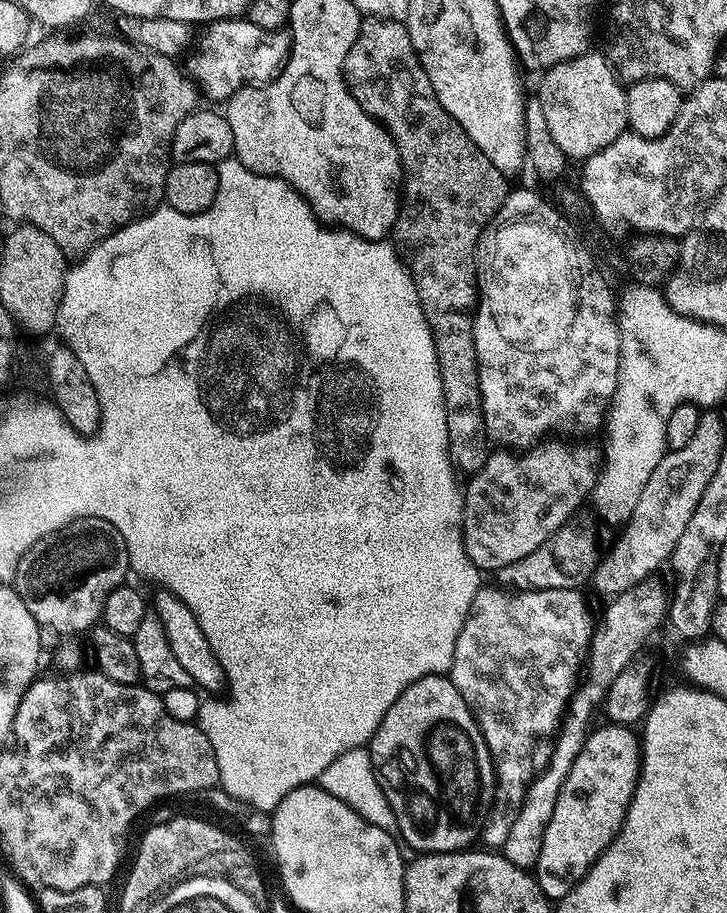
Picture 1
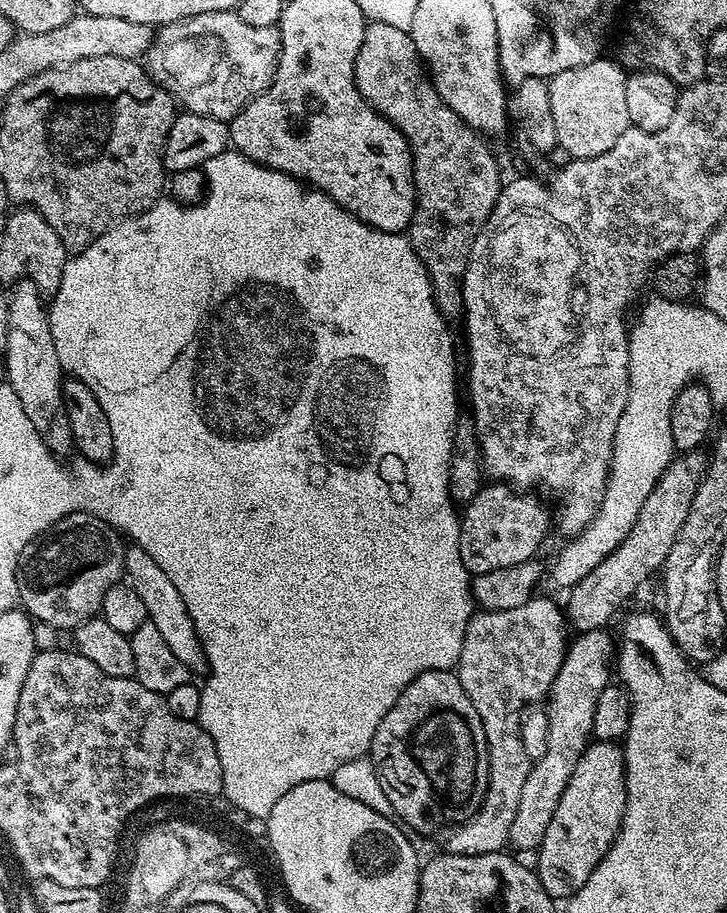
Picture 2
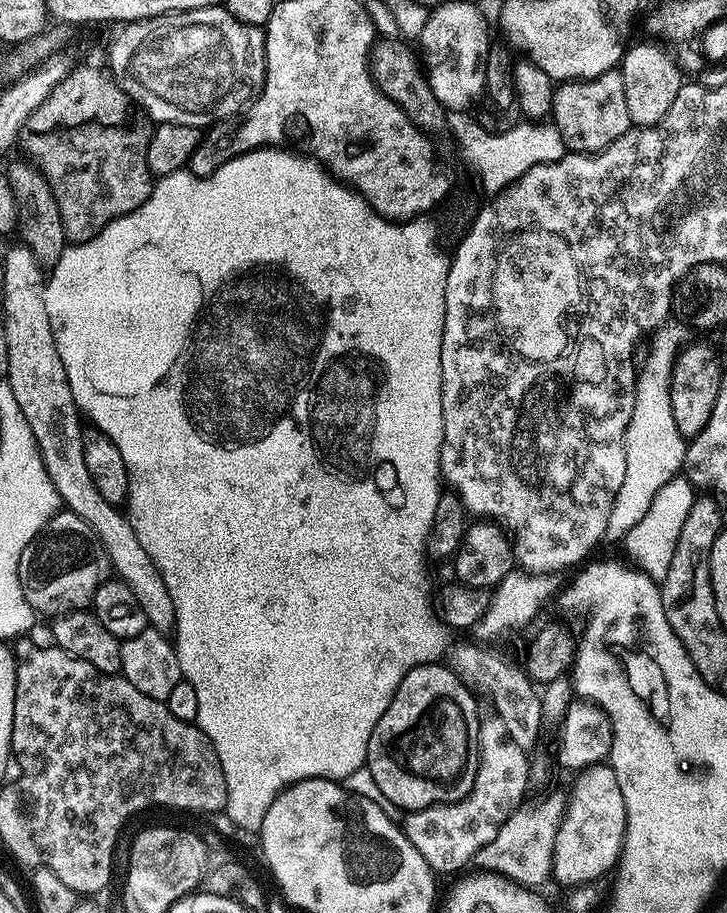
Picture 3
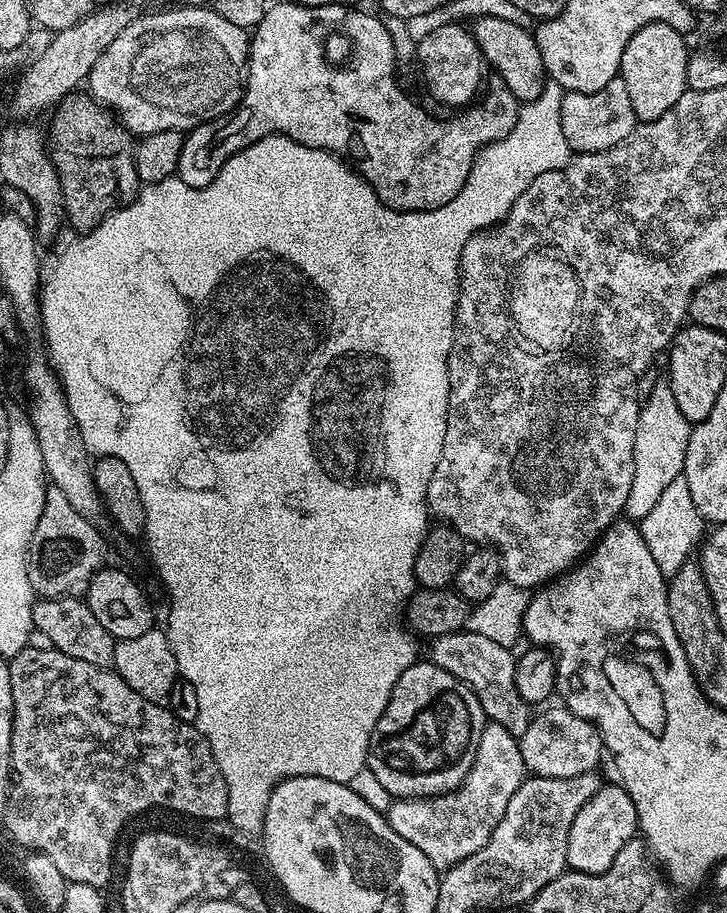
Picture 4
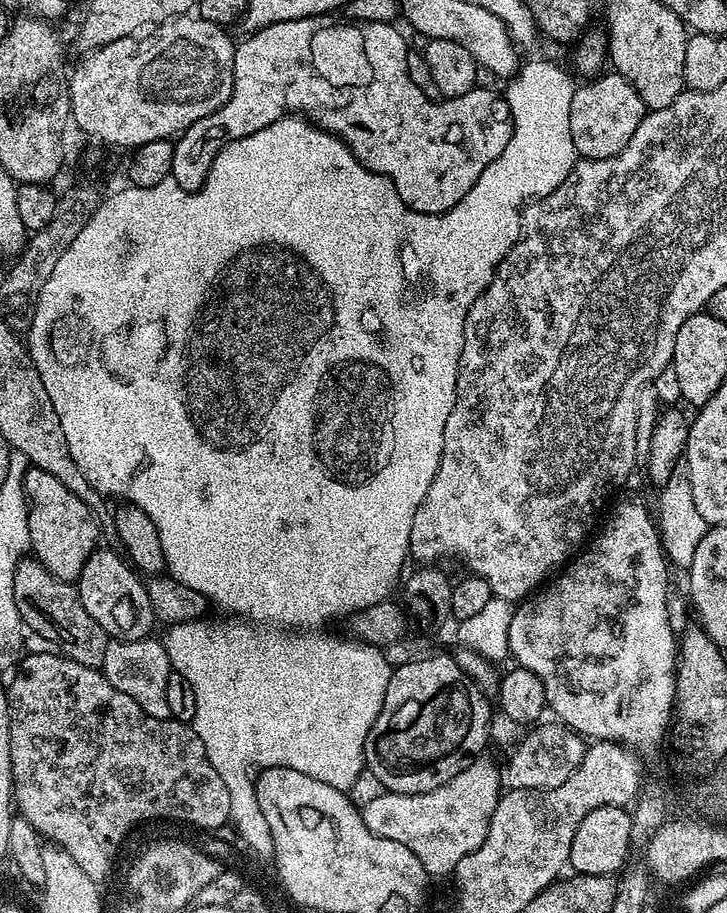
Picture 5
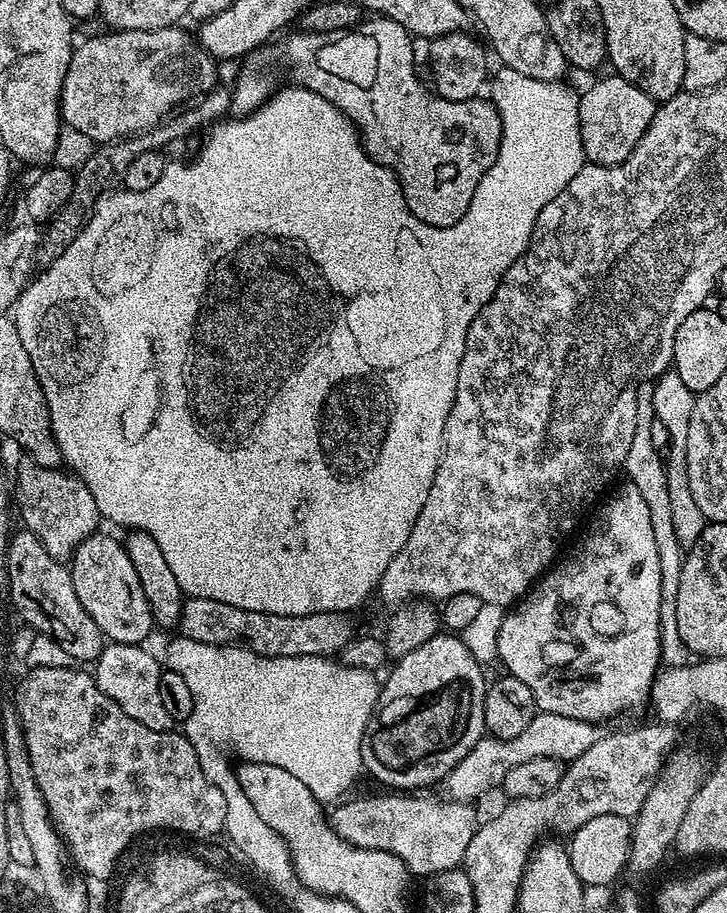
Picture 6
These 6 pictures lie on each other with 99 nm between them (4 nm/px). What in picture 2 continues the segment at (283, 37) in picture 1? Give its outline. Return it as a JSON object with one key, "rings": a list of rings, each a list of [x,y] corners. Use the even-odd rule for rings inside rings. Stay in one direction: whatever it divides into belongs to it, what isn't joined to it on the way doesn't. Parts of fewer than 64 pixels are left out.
{"rings":[[[231,11],[194,15],[161,25],[153,35],[144,60],[151,79],[166,89],[185,111],[228,122],[244,108],[248,100],[269,88],[276,76],[280,54],[281,34],[278,26],[247,25]]]}

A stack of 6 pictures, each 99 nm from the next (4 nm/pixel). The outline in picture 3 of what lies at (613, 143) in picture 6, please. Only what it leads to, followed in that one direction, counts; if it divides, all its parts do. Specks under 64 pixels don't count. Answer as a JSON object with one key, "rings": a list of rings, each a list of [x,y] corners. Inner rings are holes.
{"rings":[[[619,70],[604,72],[598,78],[589,80],[569,79],[569,84],[564,84],[552,93],[552,115],[558,134],[562,138],[565,149],[572,154],[595,154],[609,146],[628,129],[633,127],[630,110],[626,110],[626,86],[622,86],[622,74]]]}

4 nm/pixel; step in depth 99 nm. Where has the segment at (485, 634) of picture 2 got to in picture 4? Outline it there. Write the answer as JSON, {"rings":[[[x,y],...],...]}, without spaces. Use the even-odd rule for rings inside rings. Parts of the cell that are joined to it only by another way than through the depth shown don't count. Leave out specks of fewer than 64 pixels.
{"rings":[[[485,723],[470,774],[466,774],[464,781],[445,796],[393,799],[386,813],[388,825],[394,834],[402,834],[410,846],[418,846],[438,870],[455,868],[458,862],[486,846],[525,777],[519,739],[504,731],[501,725]]]}

